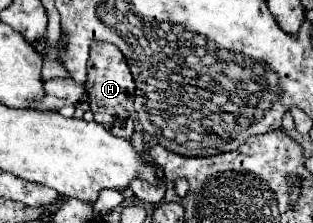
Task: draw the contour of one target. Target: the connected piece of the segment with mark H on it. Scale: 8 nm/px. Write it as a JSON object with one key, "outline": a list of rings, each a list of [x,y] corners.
{"outline":[[[103,41],[91,43],[91,55],[87,61],[87,77],[89,81],[85,85],[85,91],[87,91],[95,121],[101,123],[115,137],[129,139],[135,127],[135,109],[133,109],[135,83],[123,53],[113,43],[103,43]]]}

